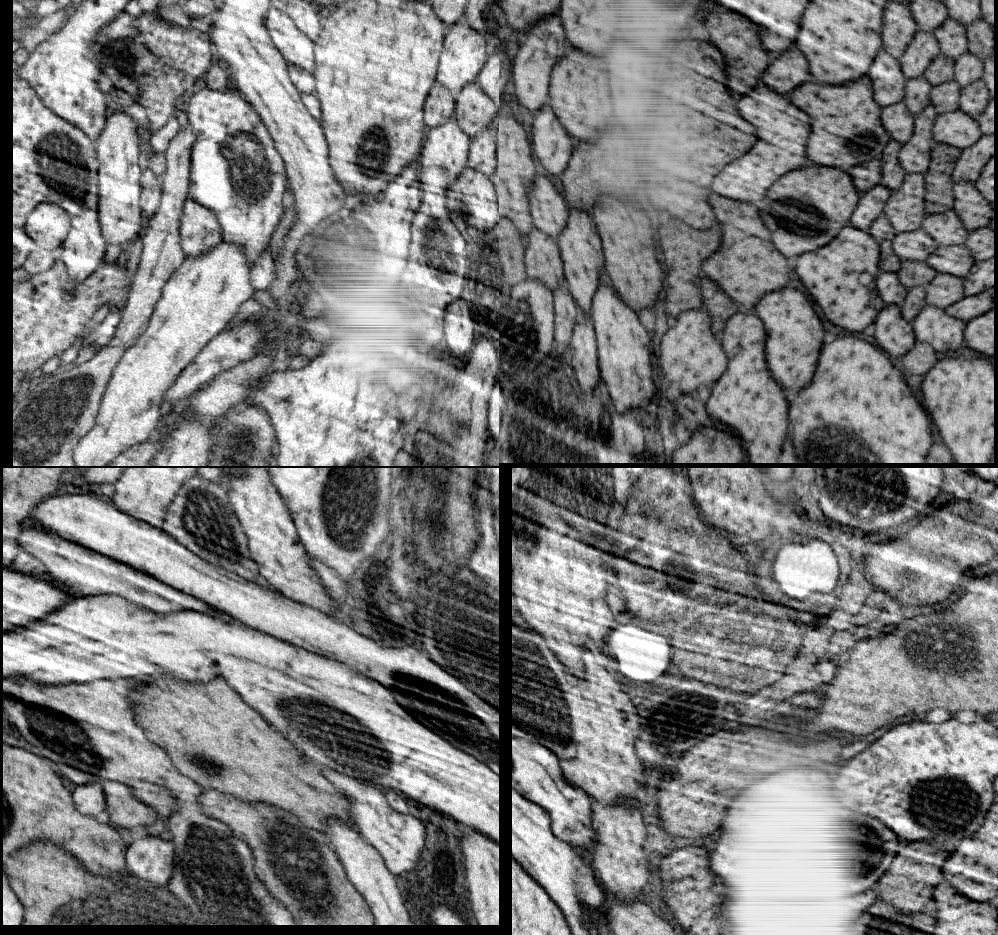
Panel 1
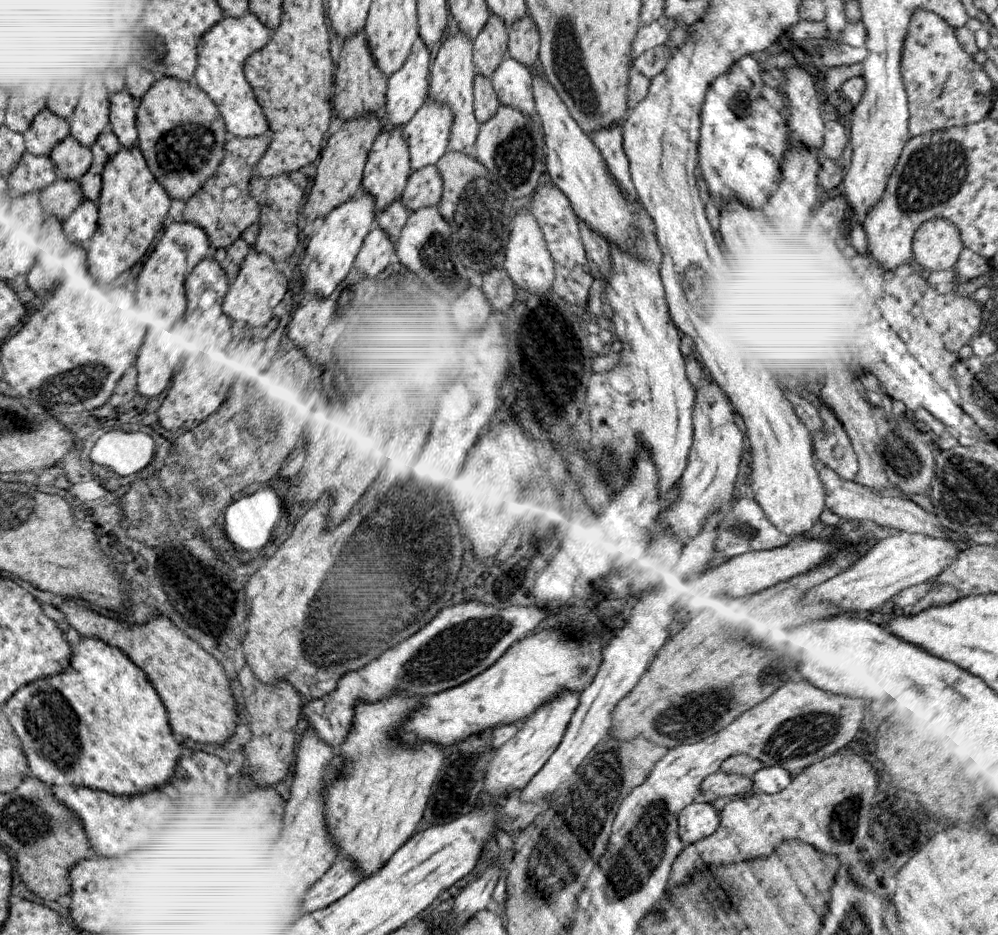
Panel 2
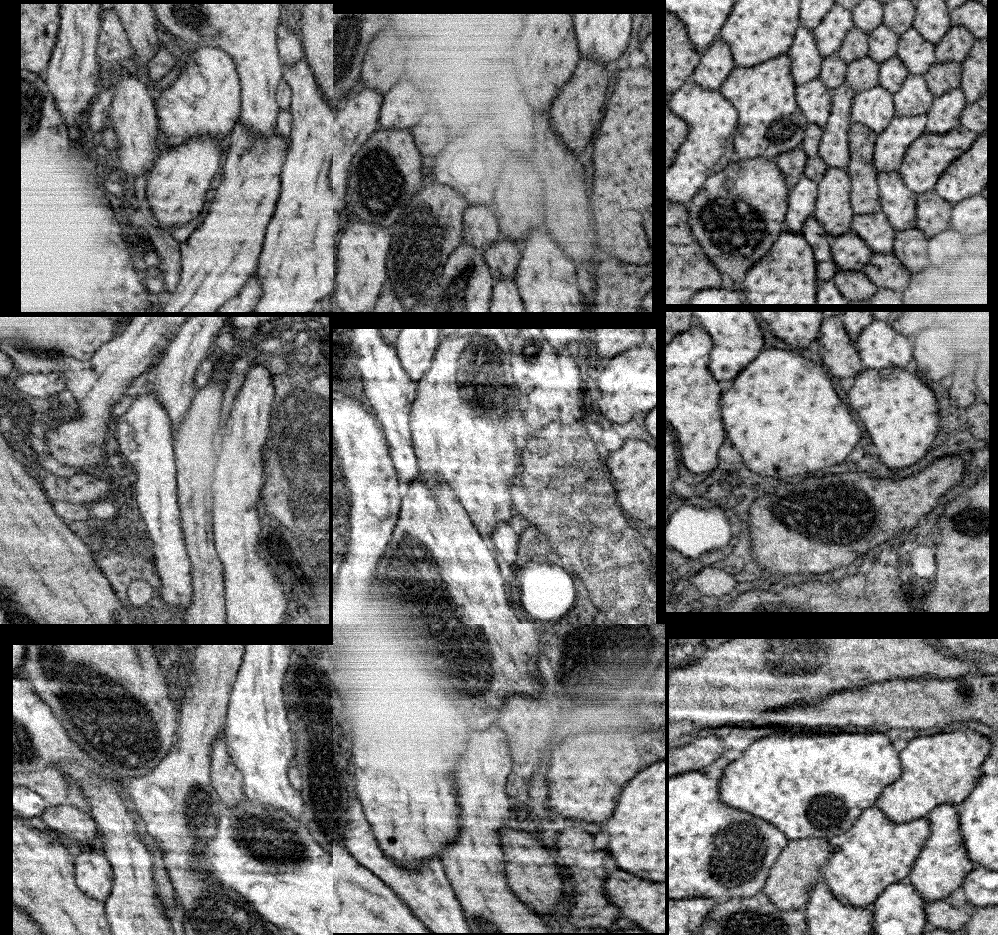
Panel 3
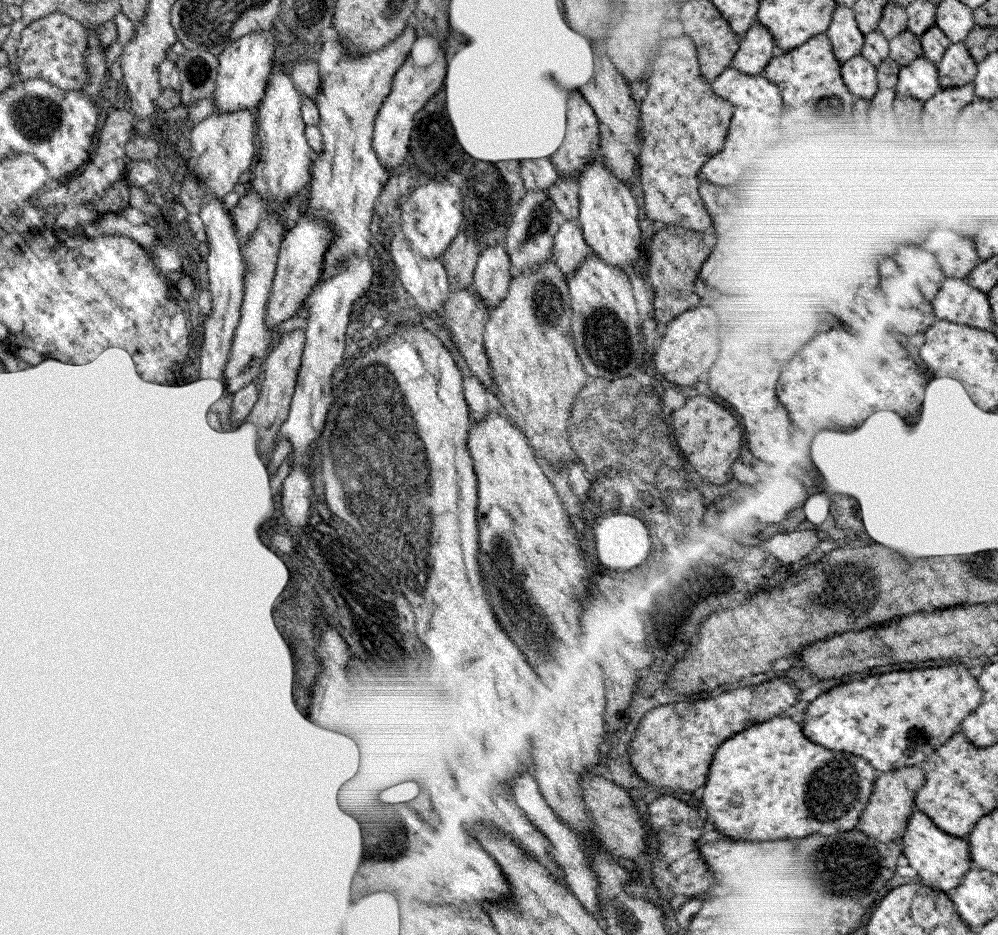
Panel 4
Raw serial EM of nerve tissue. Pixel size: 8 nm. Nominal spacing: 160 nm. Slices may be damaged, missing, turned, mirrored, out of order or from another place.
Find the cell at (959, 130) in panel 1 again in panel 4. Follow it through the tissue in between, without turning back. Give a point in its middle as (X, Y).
(920, 79)

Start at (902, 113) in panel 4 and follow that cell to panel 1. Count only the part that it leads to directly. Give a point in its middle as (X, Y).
(939, 198)

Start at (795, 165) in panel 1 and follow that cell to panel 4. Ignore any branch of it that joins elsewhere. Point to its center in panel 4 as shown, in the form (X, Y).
(755, 127)

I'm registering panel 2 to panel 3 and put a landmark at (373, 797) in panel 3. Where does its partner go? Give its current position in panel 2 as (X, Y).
(430, 759)

